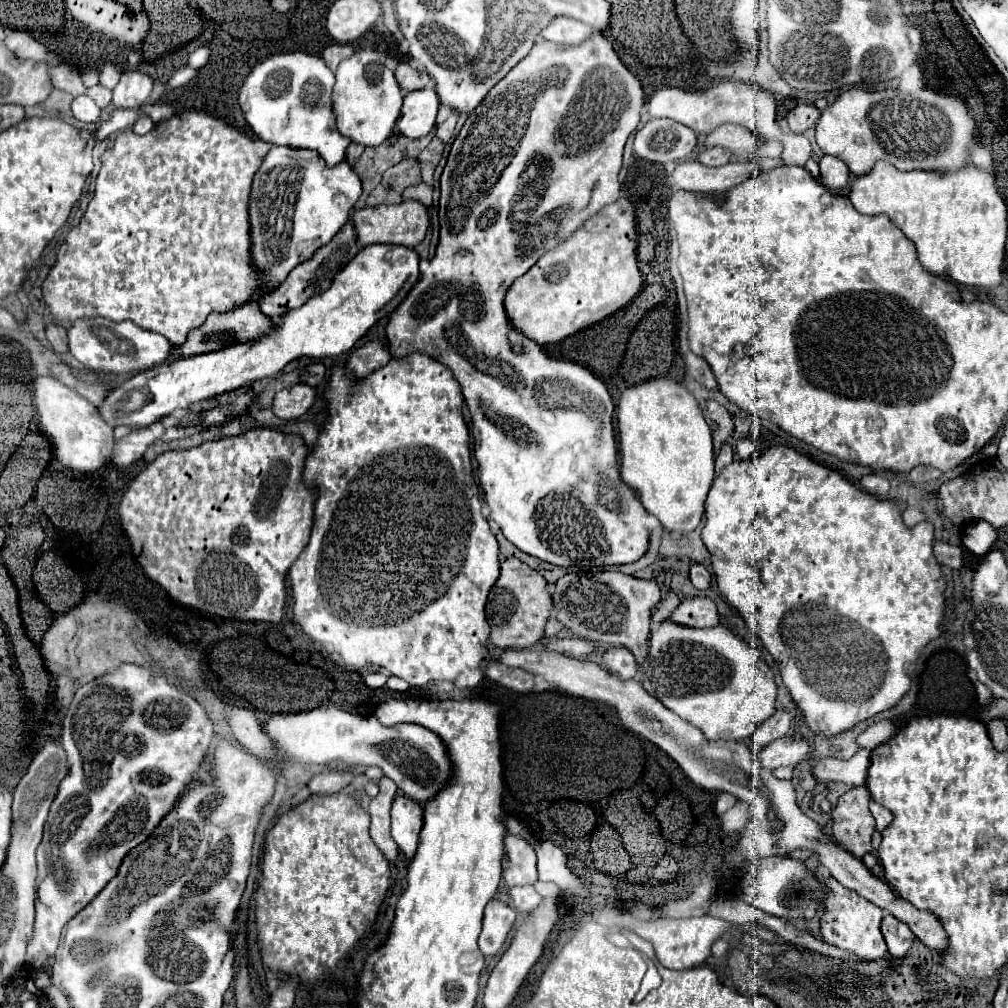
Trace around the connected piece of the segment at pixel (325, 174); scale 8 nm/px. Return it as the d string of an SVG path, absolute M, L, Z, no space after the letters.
M272 147L262 167L254 175L250 195L250 223L254 239L252 253L254 253L254 265L260 267L264 273L264 287L268 287L268 291L274 291L298 263L312 257L312 253L318 247L330 243L332 237L348 221L350 211L360 195L362 195L362 181L346 161L338 163L338 167L326 167L324 159L316 151Z

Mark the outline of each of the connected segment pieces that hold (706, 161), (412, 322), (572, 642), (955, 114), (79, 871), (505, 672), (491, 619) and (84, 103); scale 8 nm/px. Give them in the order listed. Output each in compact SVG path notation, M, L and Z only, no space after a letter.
M712 147L712 149L706 149L700 153L698 161L706 167L722 167L726 165L728 161L732 159L732 151L726 149L726 147Z
M592 35L578 47L566 47L558 43L550 43L540 39L534 43L532 51L484 97L484 101L468 115L460 135L456 137L452 151L448 155L448 163L442 173L442 197L440 197L440 241L436 247L436 255L430 261L430 269L420 275L418 283L412 287L408 297L398 305L398 309L390 315L384 331L388 337L388 351L394 359L404 359L412 353L424 353L442 365L446 365L454 379L460 383L464 401L472 413L472 435L474 435L474 457L478 461L478 479L484 489L484 499L490 507L490 517L498 523L504 537L514 543L520 551L534 555L542 561L548 561L558 567L572 565L624 565L640 559L648 549L648 529L644 525L646 509L638 501L636 493L622 483L620 477L620 461L618 447L614 439L614 401L606 389L606 385L586 367L570 361L556 361L542 353L540 345L518 333L510 327L508 317L504 313L504 295L514 279L524 275L546 251L564 243L574 231L578 231L586 219L594 217L602 207L614 203L620 197L620 181L618 173L622 167L622 151L632 131L636 131L640 121L640 109L644 101L644 91L640 81L622 65L612 43L602 35Z
M580 637L552 639L552 641L547 644L547 648L558 653L572 653L574 657L588 655L588 653L592 653L592 651L594 651L592 641L586 641L586 639L580 639Z
M848 89L834 105L830 103L822 111L816 123L816 141L820 149L826 155L842 159L854 175L868 173L876 159L884 159L902 171L956 171L968 163L968 147L976 137L978 129L966 103L956 95L942 95L932 89L922 89L912 95L898 89Z
M124 663L116 671L106 673L82 685L62 721L62 747L68 755L70 773L60 783L58 795L50 807L44 827L44 839L38 847L38 897L34 935L28 943L26 961L36 969L34 985L46 989L50 977L46 973L48 959L54 957L62 927L84 909L104 885L118 873L124 855L146 839L172 809L184 785L198 777L198 765L204 761L212 743L214 725L206 709L166 675L150 665Z
M492 663L490 667L486 667L486 677L516 693L528 693L532 691L532 685L534 685L532 673L524 669L516 669L516 667L506 667L502 663Z
M510 557L502 563L500 579L492 587L486 603L486 619L492 627L490 641L496 647L524 649L524 647L532 647L542 637L546 619L550 617L550 607L552 607L552 597L546 585L548 585L546 579L538 571L522 563L520 559Z
M78 95L72 101L72 113L76 119L86 121L86 123L94 123L100 117L100 109L96 107L96 103L88 95Z

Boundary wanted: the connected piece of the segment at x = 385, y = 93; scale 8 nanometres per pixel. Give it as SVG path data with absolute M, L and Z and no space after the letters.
M356 51L352 57L344 59L336 71L332 111L338 131L364 147L382 145L394 133L400 117L402 97L402 89L398 87L392 69L386 67L386 55L378 51Z

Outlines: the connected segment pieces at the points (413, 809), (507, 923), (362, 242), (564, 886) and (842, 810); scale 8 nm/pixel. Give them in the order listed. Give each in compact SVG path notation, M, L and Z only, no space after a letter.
M396 795L390 810L391 836L408 859L414 857L418 847L418 833L422 829L422 805L410 797Z
M490 901L484 911L484 925L478 937L478 947L484 957L500 953L516 921L516 911L502 901Z
M402 201L400 205L378 205L378 207L364 207L352 213L350 217L354 231L356 231L356 243L358 247L366 247L372 243L390 243L390 245L404 245L404 247L416 247L430 225L428 211L418 201Z
M552 841L538 843L536 855L538 855L538 879L540 881L558 883L562 893L572 895L576 899L588 897L588 891L582 887L582 883L566 867L566 855L558 845L554 845Z
M860 785L846 791L832 811L832 835L836 843L858 859L872 851L876 821L868 805L870 793L864 785Z

